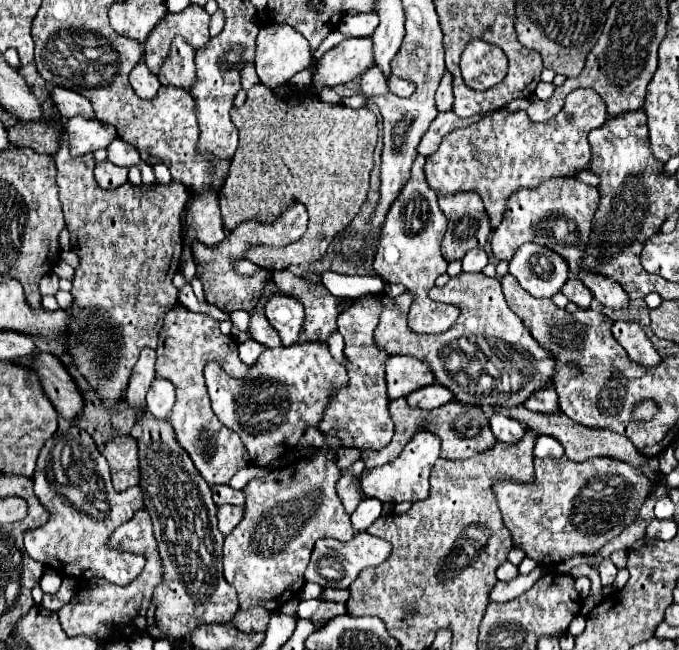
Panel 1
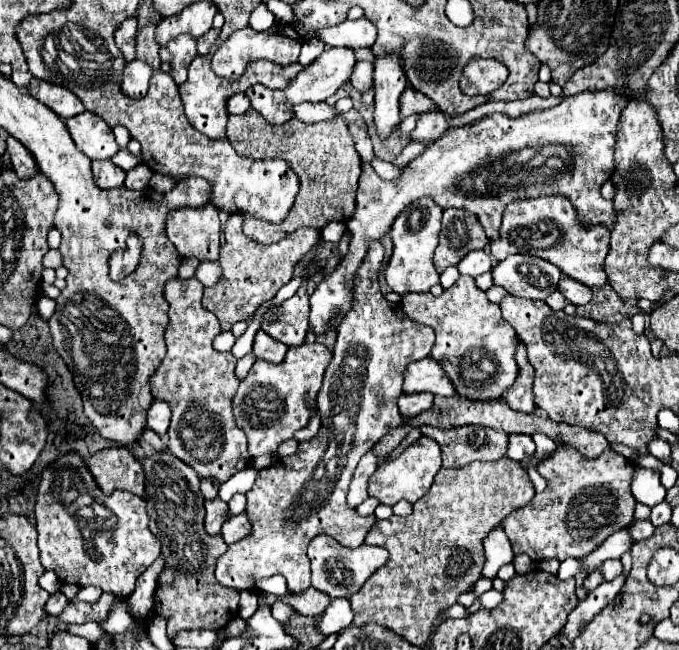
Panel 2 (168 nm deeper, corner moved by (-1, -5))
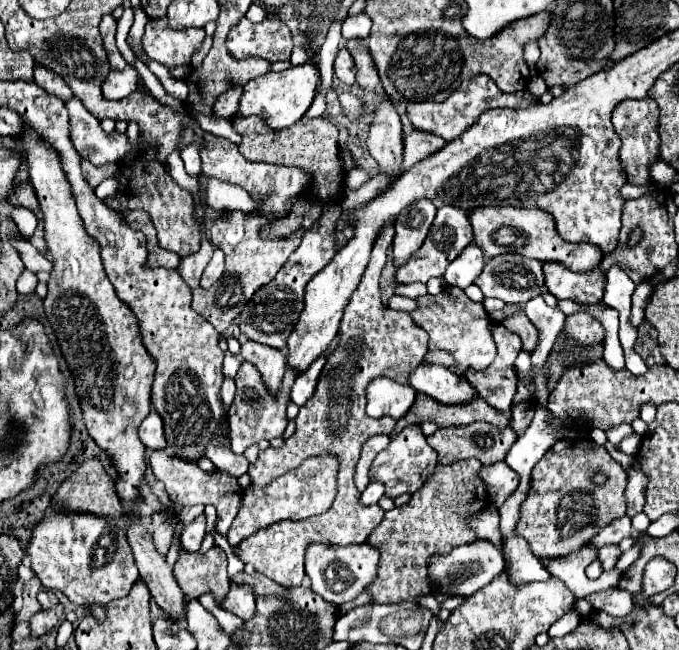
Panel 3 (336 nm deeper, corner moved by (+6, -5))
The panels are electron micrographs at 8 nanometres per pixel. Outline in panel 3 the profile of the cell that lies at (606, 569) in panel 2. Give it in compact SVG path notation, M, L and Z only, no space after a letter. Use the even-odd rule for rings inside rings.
M604 546L604 548L598 550L598 560L602 562L602 568L604 568L606 572L612 570L612 568L616 566L618 558L620 558L620 550L618 550L618 546Z

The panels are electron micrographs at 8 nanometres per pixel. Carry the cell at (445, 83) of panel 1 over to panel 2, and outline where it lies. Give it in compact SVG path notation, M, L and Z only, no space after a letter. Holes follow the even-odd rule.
M429 112L429 114L423 114L419 120L417 120L417 126L413 130L413 142L421 142L421 144L431 144L435 142L437 138L441 138L445 132L447 132L449 124L447 124L447 118L443 112Z

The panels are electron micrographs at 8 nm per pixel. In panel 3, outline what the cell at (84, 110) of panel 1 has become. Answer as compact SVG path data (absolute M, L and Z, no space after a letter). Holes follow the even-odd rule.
M36 66L34 68L34 82L40 88L44 88L48 94L58 96L62 102L68 102L72 98L66 82L62 82L62 78L58 78L58 74L50 74L50 70L42 70L40 66Z

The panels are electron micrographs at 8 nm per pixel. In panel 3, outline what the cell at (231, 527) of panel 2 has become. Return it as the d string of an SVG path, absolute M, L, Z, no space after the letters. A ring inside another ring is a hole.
M318 456L318 458L308 458L302 462L296 472L290 472L282 478L276 478L270 486L266 488L256 488L250 486L242 492L242 504L240 510L226 534L226 540L230 546L240 544L248 536L252 536L256 530L266 528L282 518L290 520L304 520L316 514L326 512L332 506L334 494L336 494L336 470L338 470L338 460L334 456Z

